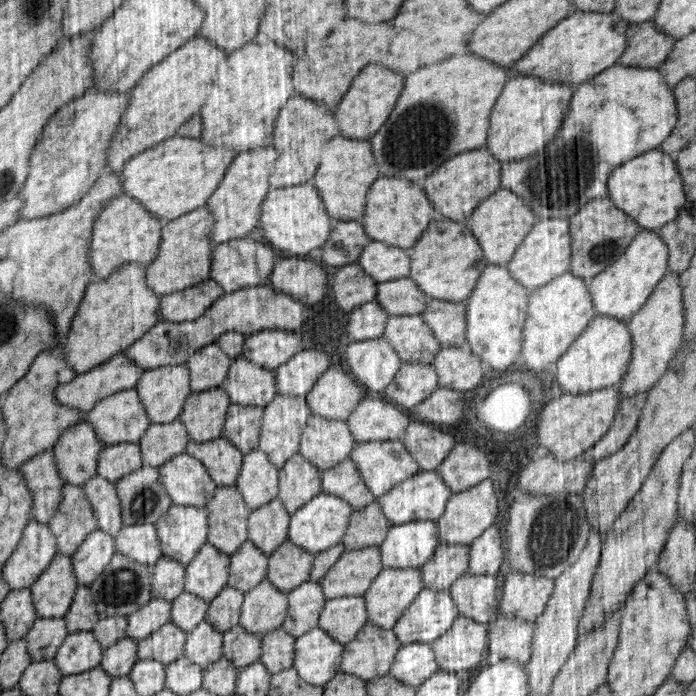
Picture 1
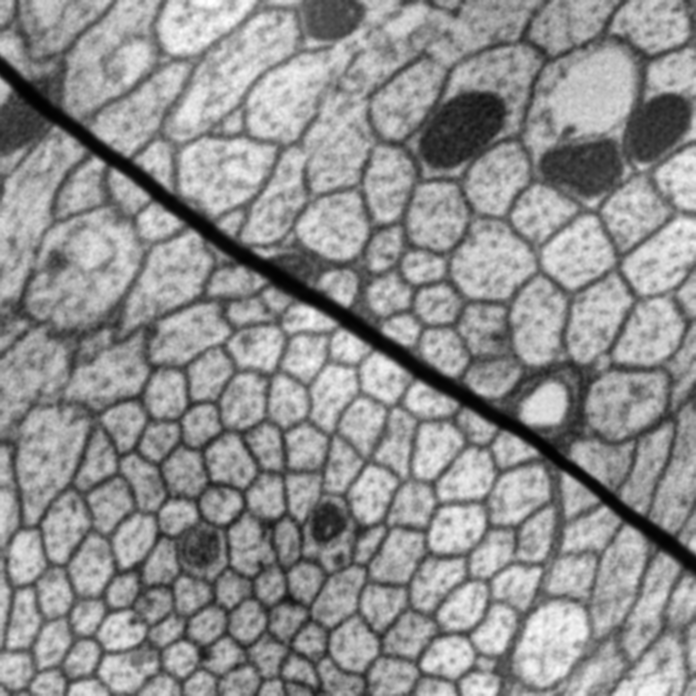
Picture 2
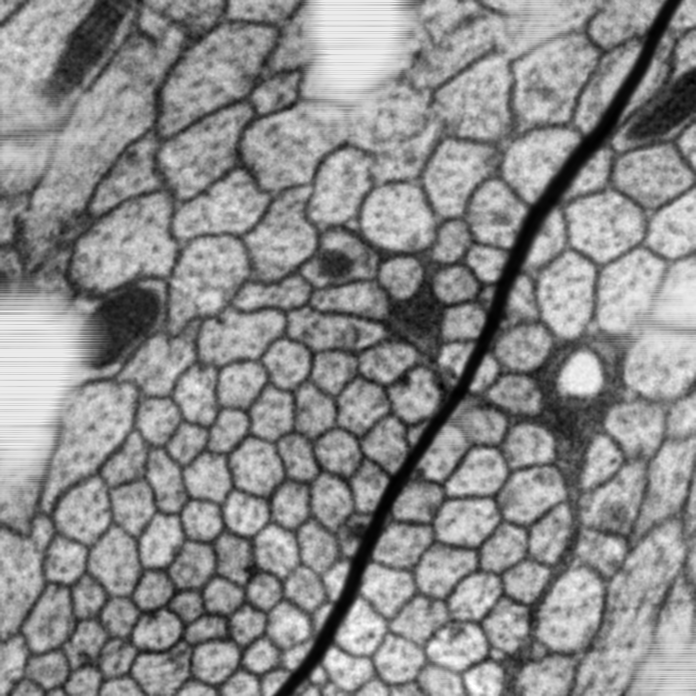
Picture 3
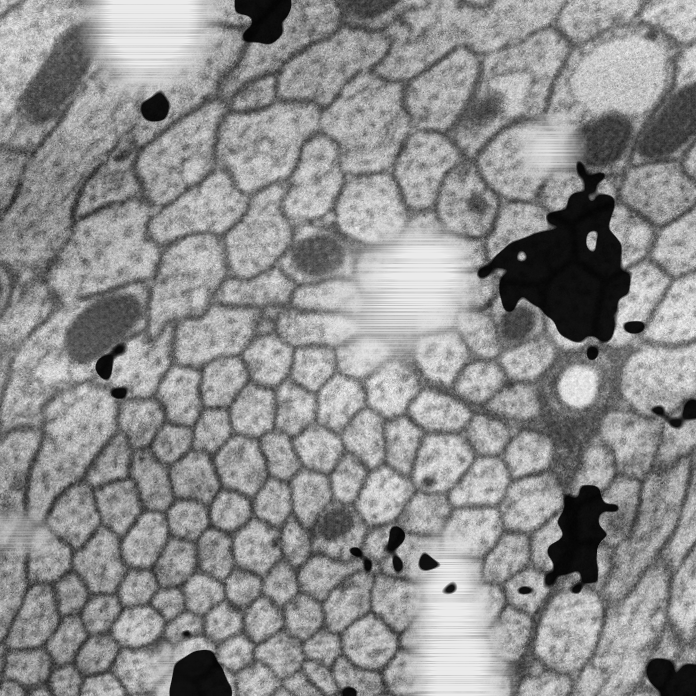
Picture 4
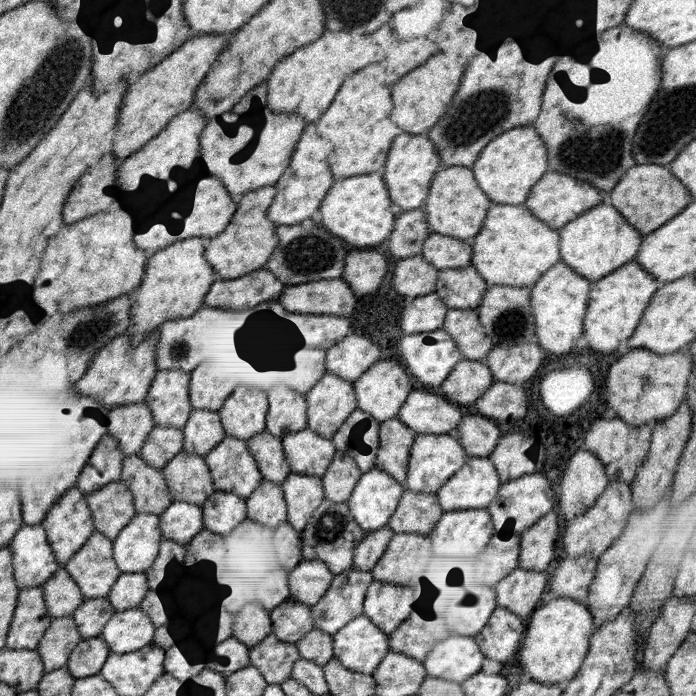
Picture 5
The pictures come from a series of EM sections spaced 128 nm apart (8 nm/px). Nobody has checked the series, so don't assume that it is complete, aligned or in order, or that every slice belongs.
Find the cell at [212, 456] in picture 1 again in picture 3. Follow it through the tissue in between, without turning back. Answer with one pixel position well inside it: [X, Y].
[298, 454]

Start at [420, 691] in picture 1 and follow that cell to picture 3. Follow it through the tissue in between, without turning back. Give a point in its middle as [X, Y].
[487, 683]

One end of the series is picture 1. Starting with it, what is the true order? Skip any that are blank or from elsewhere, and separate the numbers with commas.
1, 2, 5, 4, 3

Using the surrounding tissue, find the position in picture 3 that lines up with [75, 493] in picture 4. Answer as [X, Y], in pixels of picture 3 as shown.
[80, 496]

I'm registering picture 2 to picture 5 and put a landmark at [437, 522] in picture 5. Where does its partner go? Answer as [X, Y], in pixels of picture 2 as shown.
[443, 514]

